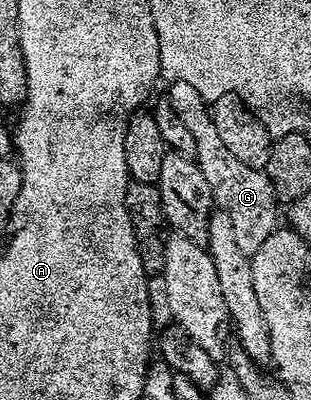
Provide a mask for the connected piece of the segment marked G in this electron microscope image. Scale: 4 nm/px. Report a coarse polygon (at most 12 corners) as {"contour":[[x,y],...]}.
{"contour":[[186,81],[165,91],[197,144],[194,160],[255,255],[281,210],[266,170],[229,153],[208,100]]}

